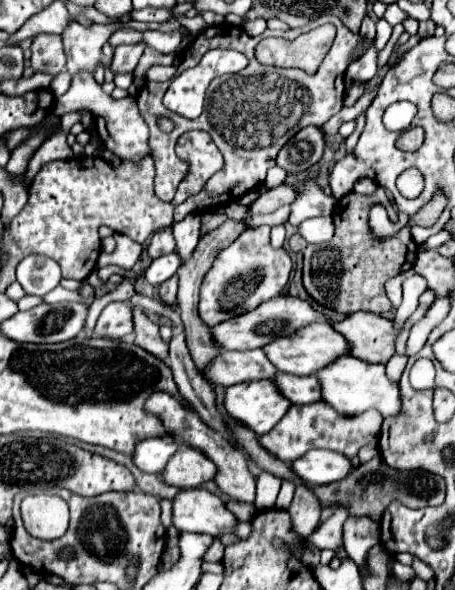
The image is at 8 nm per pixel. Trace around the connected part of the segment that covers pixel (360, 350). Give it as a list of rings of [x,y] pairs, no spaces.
[[[355,312],[343,322],[335,322],[333,328],[351,342],[351,356],[387,364],[395,354],[395,342],[399,330],[393,328],[393,320],[379,314]]]

